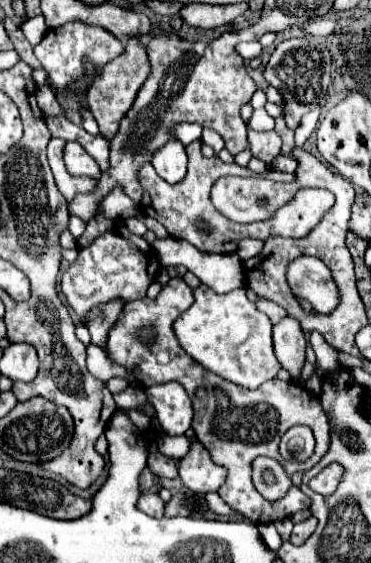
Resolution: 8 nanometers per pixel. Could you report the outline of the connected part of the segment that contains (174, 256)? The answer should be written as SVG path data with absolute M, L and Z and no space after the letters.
M166 237L166 239L156 239L156 243L152 245L158 261L168 267L168 265L184 265L188 271L192 271L204 285L212 287L216 293L230 293L234 289L246 287L246 271L242 265L242 259L238 257L238 253L230 253L230 255L214 255L214 253L204 253L198 251L196 247L192 247L190 243L182 241L182 239L174 239L174 237Z

